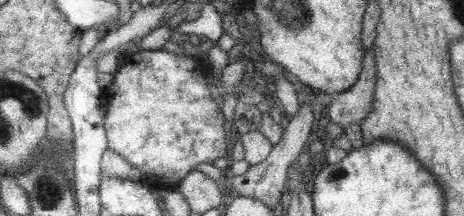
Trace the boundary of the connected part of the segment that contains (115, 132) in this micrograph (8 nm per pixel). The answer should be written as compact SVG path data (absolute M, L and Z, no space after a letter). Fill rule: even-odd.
M162 49L136 52L128 64L116 70L112 83L101 90L100 101L106 110L103 127L107 149L116 152L130 166L138 168L141 178L158 178L164 182L178 183L197 164L212 164L216 158L229 154L220 106L212 100L204 82L204 74L200 68L196 68L196 60L188 60L188 56Z

